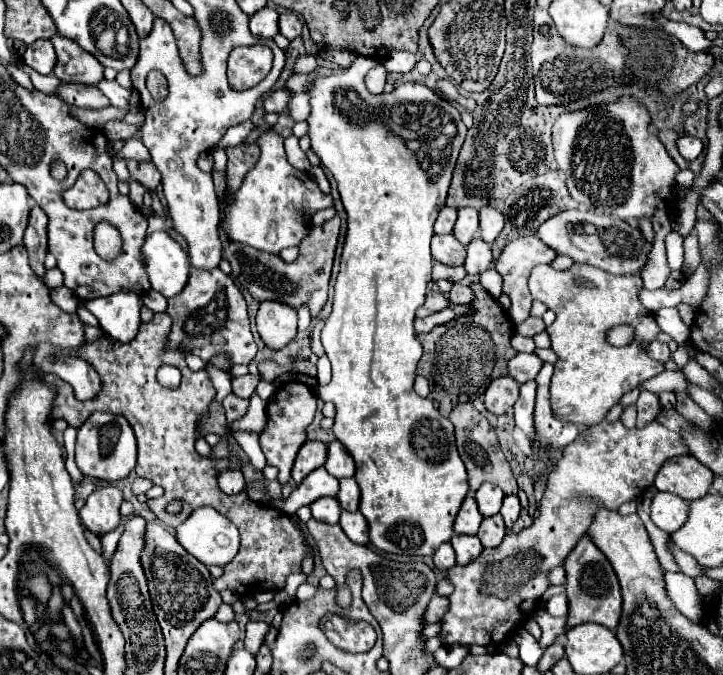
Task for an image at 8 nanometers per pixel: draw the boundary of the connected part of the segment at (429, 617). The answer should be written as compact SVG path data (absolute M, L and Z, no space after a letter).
M436 594L436 598L432 598L432 602L430 602L428 610L426 610L426 616L424 616L426 622L428 622L428 624L438 622L438 620L444 616L444 610L448 610L448 598Z

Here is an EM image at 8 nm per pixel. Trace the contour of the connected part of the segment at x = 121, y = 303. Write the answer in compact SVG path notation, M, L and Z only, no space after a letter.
M122 290L108 298L94 298L84 306L98 318L100 328L118 342L128 342L136 336L140 326L140 308L144 306L140 294Z

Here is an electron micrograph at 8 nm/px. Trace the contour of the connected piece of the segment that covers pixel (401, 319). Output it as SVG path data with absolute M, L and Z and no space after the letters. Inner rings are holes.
M358 56L356 62L338 74L332 76L322 76L310 82L308 88L308 96L310 96L310 116L306 118L308 122L308 138L310 138L310 146L314 150L314 154L318 154L318 158L322 160L322 164L332 172L334 180L338 182L338 190L348 214L348 234L346 234L346 244L344 244L344 252L342 252L342 260L340 260L340 274L336 278L336 288L334 288L334 306L332 306L332 314L326 320L326 326L322 328L322 344L324 350L332 362L332 380L328 384L318 384L316 386L316 394L326 400L332 402L336 406L336 418L334 418L334 434L336 438L346 446L346 450L352 454L354 462L356 462L356 482L360 486L362 498L360 498L360 512L364 514L364 518L368 520L370 526L370 542L382 550L382 552L392 552L392 554L408 554L408 556L432 556L434 550L444 544L450 542L454 530L454 518L460 510L460 504L468 492L468 480L466 480L466 468L464 462L456 450L456 442L454 442L454 426L448 418L440 416L440 412L434 408L432 400L428 398L420 398L412 384L416 378L416 364L422 356L422 346L416 340L416 332L414 332L414 318L416 318L416 310L424 304L426 298L426 286L430 282L430 272L432 272L432 256L430 256L430 240L434 236L434 222L436 222L436 214L440 210L440 202L438 196L446 196L448 194L448 186L452 180L452 172L458 160L458 152L462 148L462 142L466 138L466 126L460 120L460 112L446 100L442 100L438 94L434 94L430 88L426 88L424 84L416 84L416 82L406 82L402 86L398 86L398 90L390 92L390 94L380 94L374 96L366 90L364 84L364 76L370 68L362 70L362 66L370 66L370 60L366 56ZM442 112L452 116L452 122L456 126L456 136L452 140L450 152L438 152L440 148L440 132L436 134L436 116Z

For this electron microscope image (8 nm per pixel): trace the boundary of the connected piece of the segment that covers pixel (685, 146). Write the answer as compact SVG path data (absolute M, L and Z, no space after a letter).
M682 136L682 138L678 138L678 150L680 150L680 154L688 160L688 162L692 162L692 160L696 160L700 154L702 154L702 150L704 150L704 144L702 144L702 140L700 138L694 138L694 136Z

